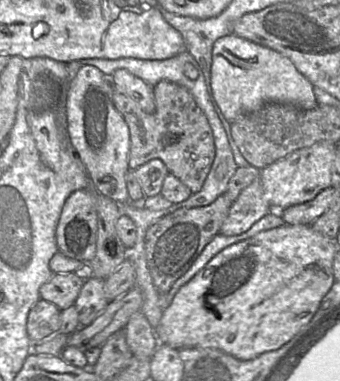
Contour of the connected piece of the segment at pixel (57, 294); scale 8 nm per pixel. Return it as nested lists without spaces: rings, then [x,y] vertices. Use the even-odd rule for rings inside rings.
[[[74,272],[53,274],[40,287],[39,296],[62,311],[74,305],[84,282]]]

